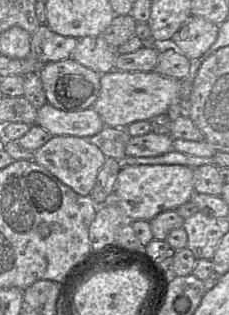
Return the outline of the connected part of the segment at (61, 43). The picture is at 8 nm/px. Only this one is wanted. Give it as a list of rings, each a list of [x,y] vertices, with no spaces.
[[[40,24],[31,35],[30,57],[42,65],[70,58],[78,39],[55,33],[46,24]]]

